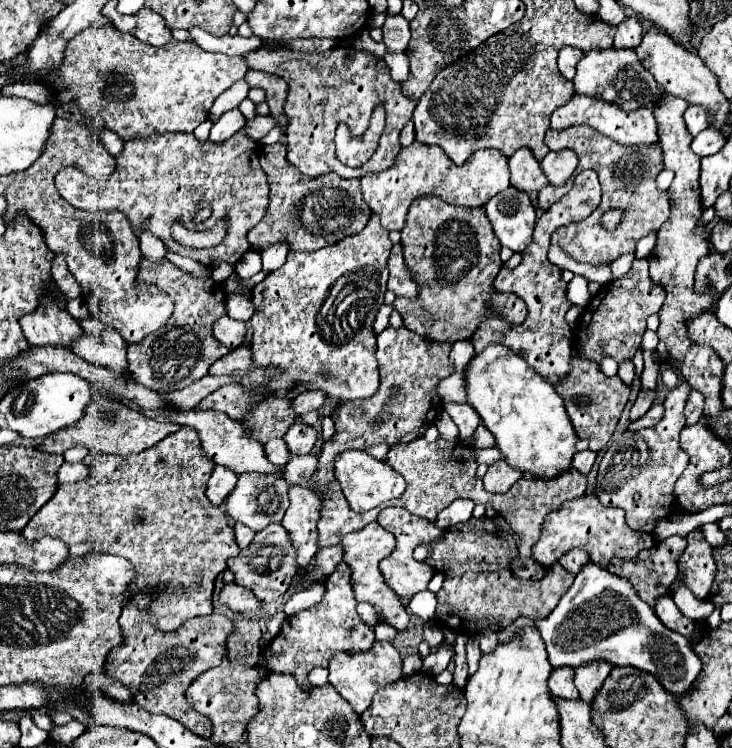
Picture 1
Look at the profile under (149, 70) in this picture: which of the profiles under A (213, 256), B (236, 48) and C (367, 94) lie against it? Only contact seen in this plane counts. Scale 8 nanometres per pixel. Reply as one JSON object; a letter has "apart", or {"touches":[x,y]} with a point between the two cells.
{"A":{"touches":[159,133]},"B":{"touches":[215,51]},"C":{"touches":[245,62]}}

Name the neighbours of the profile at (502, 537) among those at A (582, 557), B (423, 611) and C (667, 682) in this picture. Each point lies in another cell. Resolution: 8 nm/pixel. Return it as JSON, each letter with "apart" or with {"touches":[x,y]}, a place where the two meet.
{"A":{"touches":[565,568]},"B":{"touches":[435,608]},"C":{"touches":[544,616]}}

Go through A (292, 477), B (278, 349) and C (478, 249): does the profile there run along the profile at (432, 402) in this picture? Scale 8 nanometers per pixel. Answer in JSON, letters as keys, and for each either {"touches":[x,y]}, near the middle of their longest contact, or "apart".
{"A":{"touches":[314,472]},"B":{"touches":[378,377]},"C":{"touches":[413,331]}}

